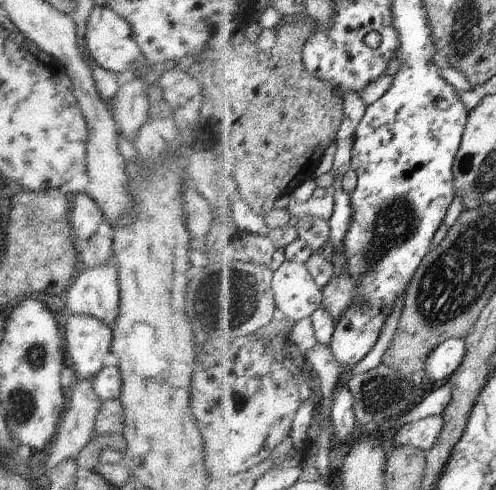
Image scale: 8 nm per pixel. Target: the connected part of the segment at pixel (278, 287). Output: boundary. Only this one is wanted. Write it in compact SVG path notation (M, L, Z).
M290 260L284 262L275 271L273 287L278 308L282 310L286 318L294 321L296 324L303 321L304 318L313 316L317 310L323 307L324 288L319 285L319 282L316 282L307 263Z

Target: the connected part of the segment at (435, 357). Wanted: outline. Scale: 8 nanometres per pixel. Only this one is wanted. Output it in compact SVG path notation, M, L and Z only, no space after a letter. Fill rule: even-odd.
M450 338L432 352L427 368L428 380L450 380L468 356L467 339Z

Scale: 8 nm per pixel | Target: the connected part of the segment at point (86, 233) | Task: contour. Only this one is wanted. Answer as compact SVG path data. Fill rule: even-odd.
M85 191L70 196L70 201L69 219L72 226L72 238L76 252L80 253L86 242L90 240L90 236L93 236L98 230L103 214Z

